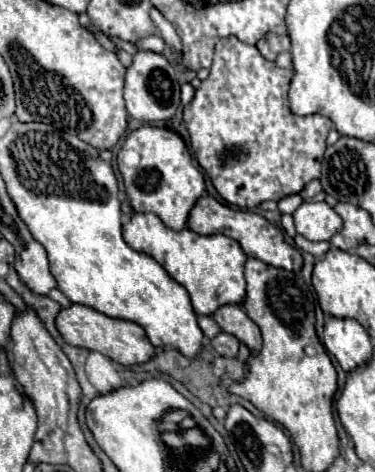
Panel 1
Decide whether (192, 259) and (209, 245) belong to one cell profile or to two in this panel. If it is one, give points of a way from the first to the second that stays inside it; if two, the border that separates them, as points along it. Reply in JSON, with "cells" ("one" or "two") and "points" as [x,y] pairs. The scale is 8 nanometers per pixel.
{"cells":"one","points":[[198,245]]}

